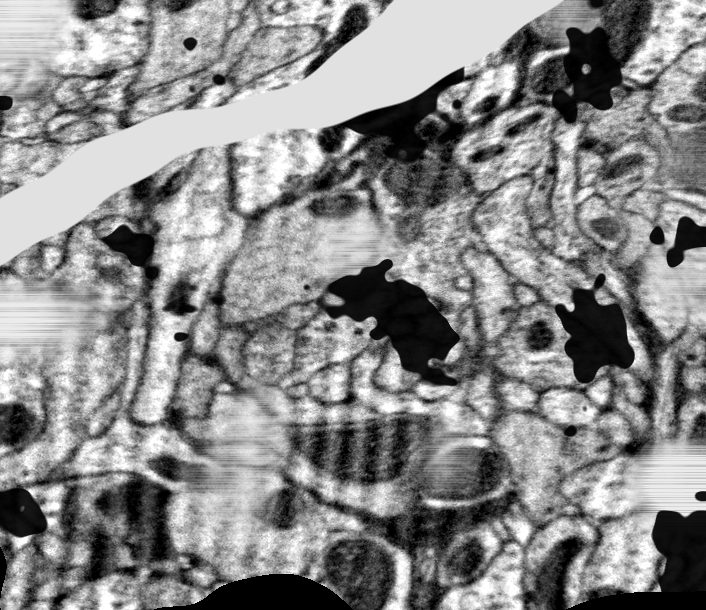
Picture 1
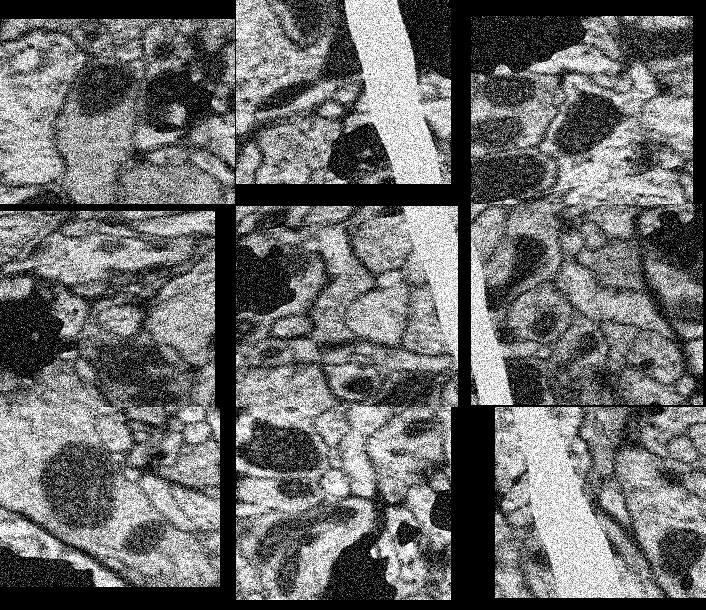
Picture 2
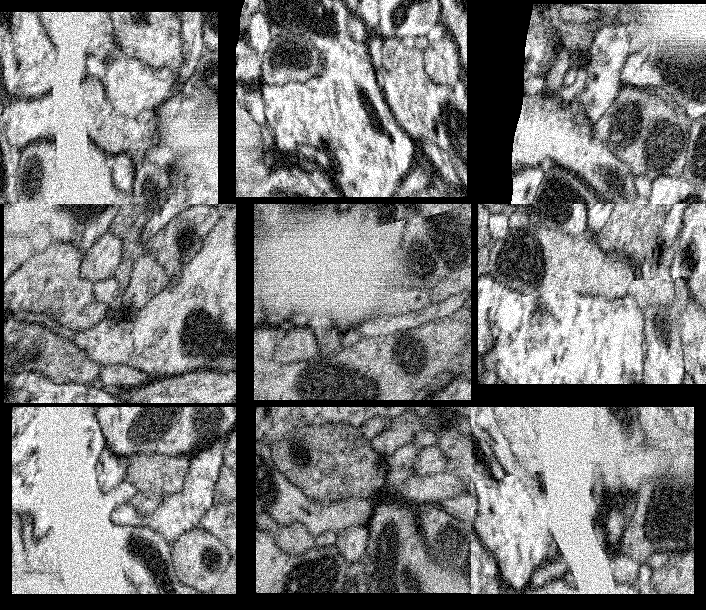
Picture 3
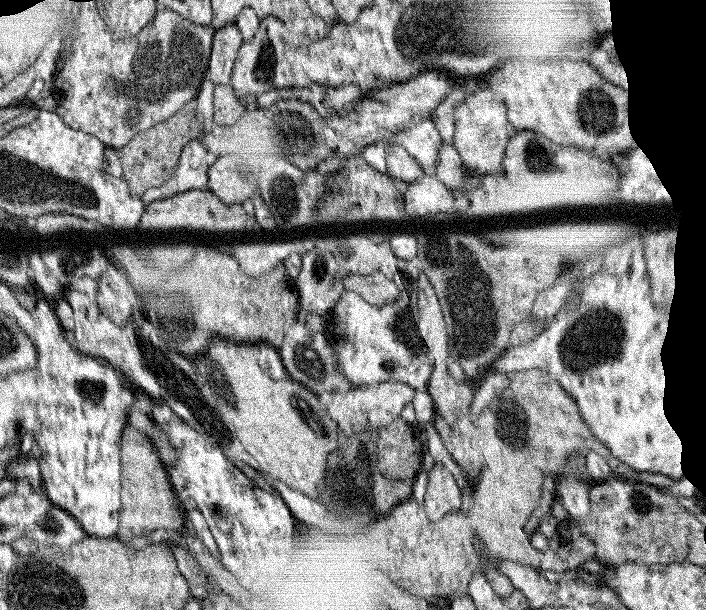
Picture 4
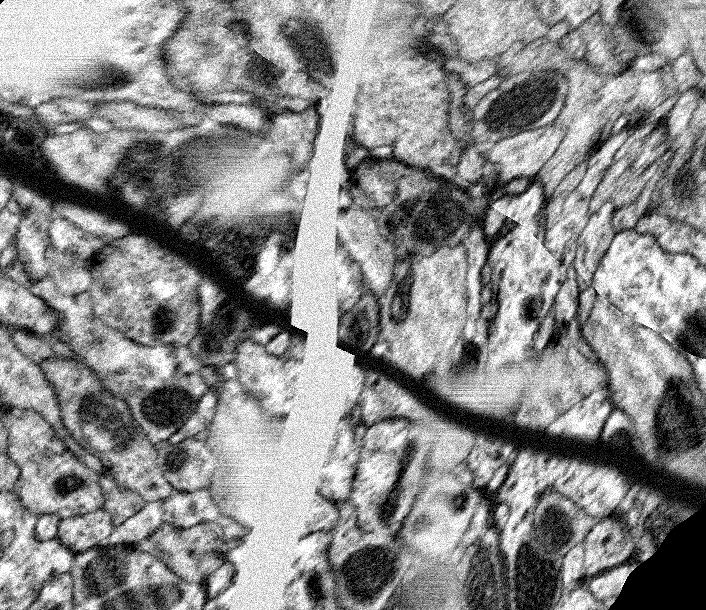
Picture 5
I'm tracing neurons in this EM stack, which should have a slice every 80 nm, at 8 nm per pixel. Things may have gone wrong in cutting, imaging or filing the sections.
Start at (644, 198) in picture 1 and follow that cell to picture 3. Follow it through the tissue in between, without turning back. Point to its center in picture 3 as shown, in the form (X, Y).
(231, 485)

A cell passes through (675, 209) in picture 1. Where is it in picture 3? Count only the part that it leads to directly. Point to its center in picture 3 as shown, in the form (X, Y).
(48, 283)

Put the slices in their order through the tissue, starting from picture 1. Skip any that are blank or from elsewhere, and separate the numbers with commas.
1, 4, 5, 3, 2

